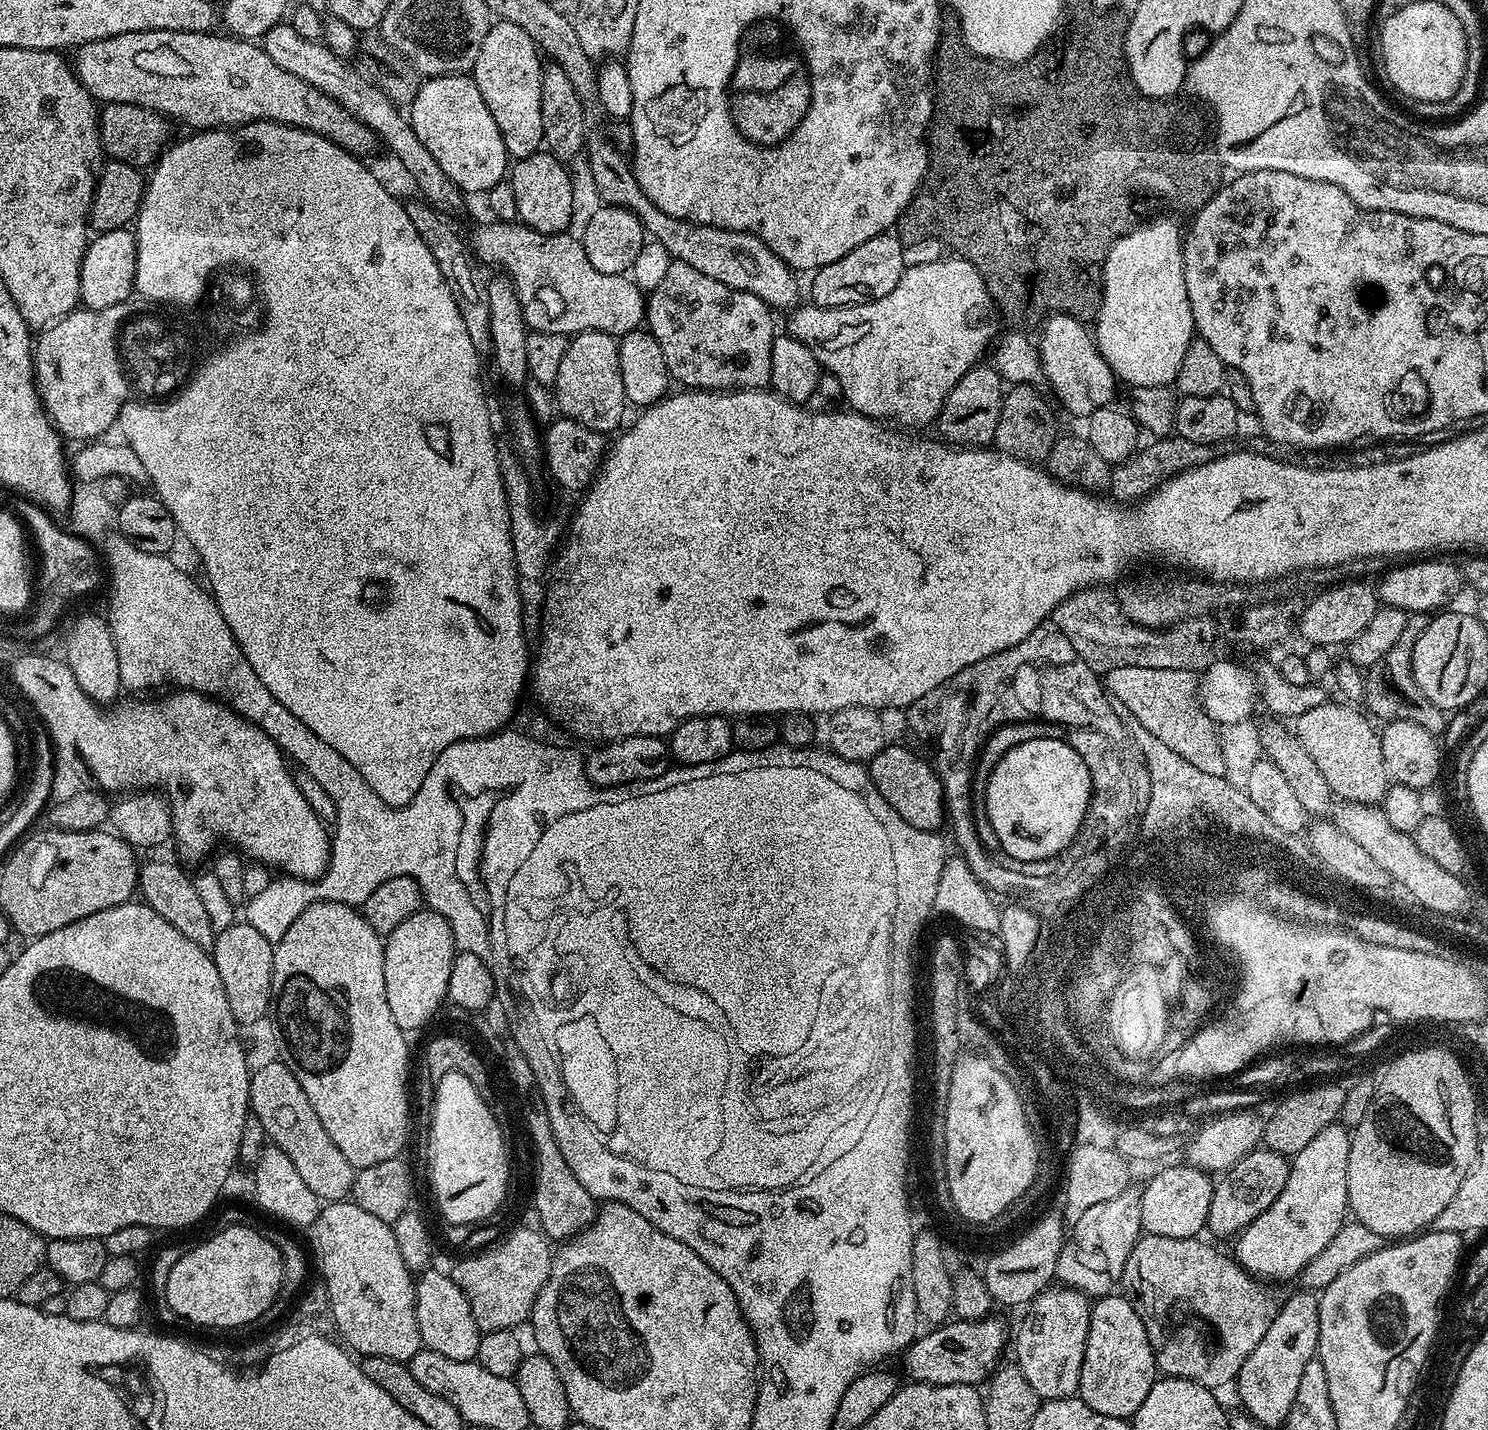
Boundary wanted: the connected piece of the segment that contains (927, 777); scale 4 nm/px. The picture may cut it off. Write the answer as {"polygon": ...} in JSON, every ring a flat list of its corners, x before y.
{"polygon":[[889,743,870,761,867,769,878,794,882,794,882,798,886,798,886,802,890,802,890,806,894,806,894,810,898,810,898,814,910,822,910,826,934,832,941,827,940,823,945,823,944,791,929,761,927,764,922,757,915,756,900,744]]}

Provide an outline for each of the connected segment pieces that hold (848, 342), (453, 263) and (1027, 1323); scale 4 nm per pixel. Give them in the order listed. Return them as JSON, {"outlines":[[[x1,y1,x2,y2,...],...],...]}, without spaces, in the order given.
{"outlines":[[[951,259,909,263,902,278,898,278,898,286,894,286,886,298,874,302,849,308,820,308,808,302,787,313,787,335,810,346,810,354,818,358,821,369,836,379,839,395,848,399,847,407,851,411,860,412,871,420,895,422,920,430,923,424,931,420,933,423,939,417,950,390,954,390,961,378,985,359,984,351,993,347,998,336,998,309,986,290,982,274,969,260]],[[415,199,407,201,404,209,406,214,410,214,410,222,414,222,414,230,418,230,422,242,426,242,426,247,434,254,434,262,438,262,438,270,442,270,442,278,446,278,446,286,450,286,454,294,454,306,458,306,458,314,462,314,462,323,466,325,466,334,470,334,470,342,477,346,490,345,489,277,484,276,481,261,476,259,469,241,460,237,459,230,448,221,451,219,445,213,423,199]],[[1052,1286,1040,1293,1027,1305,1024,1321,1014,1332,1014,1363,1026,1374,1030,1390,1040,1396,1041,1401,1061,1400,1076,1396,1080,1387,1082,1358,1086,1350,1086,1338,1090,1330,1092,1304,1089,1297,1076,1288]]]}

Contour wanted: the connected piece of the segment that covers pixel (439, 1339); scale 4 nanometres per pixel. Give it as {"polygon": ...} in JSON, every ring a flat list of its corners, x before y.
{"polygon":[[425,1270,419,1273,415,1281,420,1343,423,1347,434,1350,434,1354,443,1354,445,1358,475,1360,482,1333,470,1310,470,1302,447,1271,432,1271]]}

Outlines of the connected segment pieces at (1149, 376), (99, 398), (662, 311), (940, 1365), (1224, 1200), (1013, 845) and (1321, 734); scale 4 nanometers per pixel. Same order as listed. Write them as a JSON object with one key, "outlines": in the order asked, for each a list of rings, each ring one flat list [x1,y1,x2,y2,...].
{"outlines":[[[1160,218,1149,219,1143,226,1133,228,1114,242,1102,265,1100,309,1094,320,1096,349,1112,367,1117,381,1124,383,1125,380,1133,389,1171,385,1182,366,1182,358,1186,358,1186,350,1196,330,1190,298,1186,294,1182,228,1172,220,1156,219]],[[81,307,49,324,34,340,36,389,56,431,68,442,92,442,103,437,103,432,119,421,120,407,130,396,130,392,120,392,114,386,112,374,116,372,106,372,108,366,96,364,96,324,96,310]],[[672,262,656,289,646,296,646,328,662,346,668,375,688,390,730,392,733,390,764,390,772,382,772,341,778,329,772,325,770,307,754,294,731,289,722,282,708,278,686,264]],[[989,1314,982,1320,956,1318,951,1322,933,1327,928,1330,932,1332,926,1333,925,1336,923,1333,919,1338,913,1340,902,1356,904,1372,908,1375,907,1379,918,1384,937,1384,937,1386,950,1386,951,1384,983,1385,1001,1363,1000,1355,1003,1354,1004,1347,1007,1344,1009,1347,1010,1344,1010,1328,1008,1332,1007,1326,1002,1321,995,1320,994,1317,995,1315]],[[1258,1146,1254,1151,1246,1153,1233,1168,1228,1169,1215,1181,1210,1198,1207,1231,1216,1236,1239,1236,1247,1224,1252,1224,1254,1218,1271,1208,1278,1194,1282,1194,1286,1178,1290,1178,1291,1169,1289,1157,1275,1152,1273,1148]],[[1043,736,1023,740,1001,756,986,786,986,814,990,814,990,823,994,825,999,851,1004,851,1003,855,1012,862,1034,862,1059,856,1065,851,1068,836,1072,836,1072,832,1079,832,1083,825,1091,796,1090,770,1068,744,1067,739]],[[1326,702,1322,706,1314,706,1314,710,1306,710,1306,714,1302,714,1294,721,1294,735,1300,739,1302,746,1306,746,1306,754,1314,758,1318,770,1322,770,1323,776,1326,777,1326,782,1330,782,1333,797,1340,799,1341,796,1341,801,1349,804,1379,805,1390,783,1390,777,1384,770,1380,732,1375,728,1377,725,1359,707,1339,703]]]}

